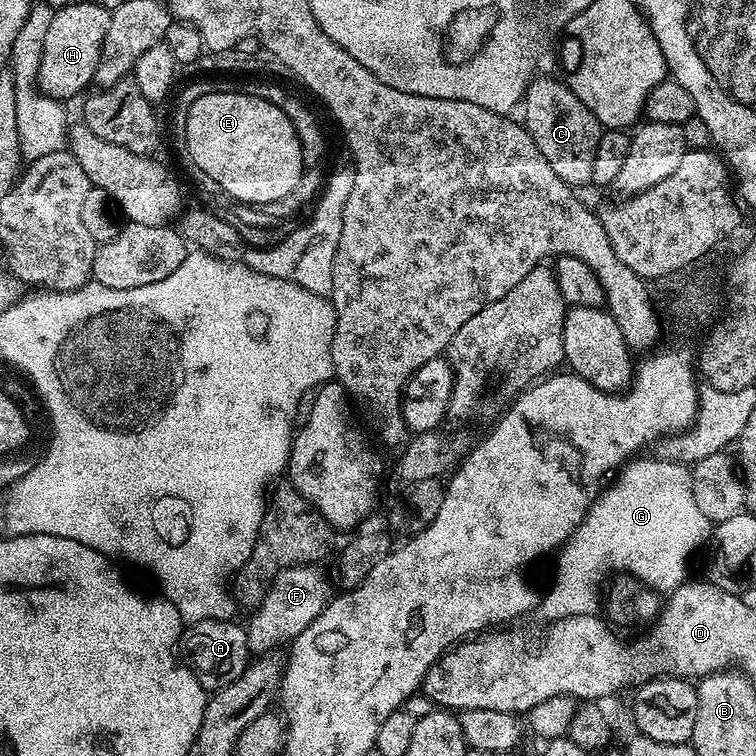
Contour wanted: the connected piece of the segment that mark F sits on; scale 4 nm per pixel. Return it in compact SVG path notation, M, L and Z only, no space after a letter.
M296 565L282 570L272 580L268 588L266 598L249 615L251 616L248 624L246 623L245 632L247 634L247 646L251 653L263 654L267 651L273 651L276 647L285 642L290 642L296 638L321 613L322 609L328 604L332 597L331 581L327 580L322 568L317 565Z

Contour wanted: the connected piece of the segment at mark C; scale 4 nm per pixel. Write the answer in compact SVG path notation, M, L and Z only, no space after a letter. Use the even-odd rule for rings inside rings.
M543 74L537 75L524 92L522 101L522 123L528 129L534 146L542 150L542 158L550 162L554 174L562 178L573 190L580 190L583 184L592 184L594 174L594 150L598 150L598 138L602 125L594 114L574 95L563 79L551 80Z

